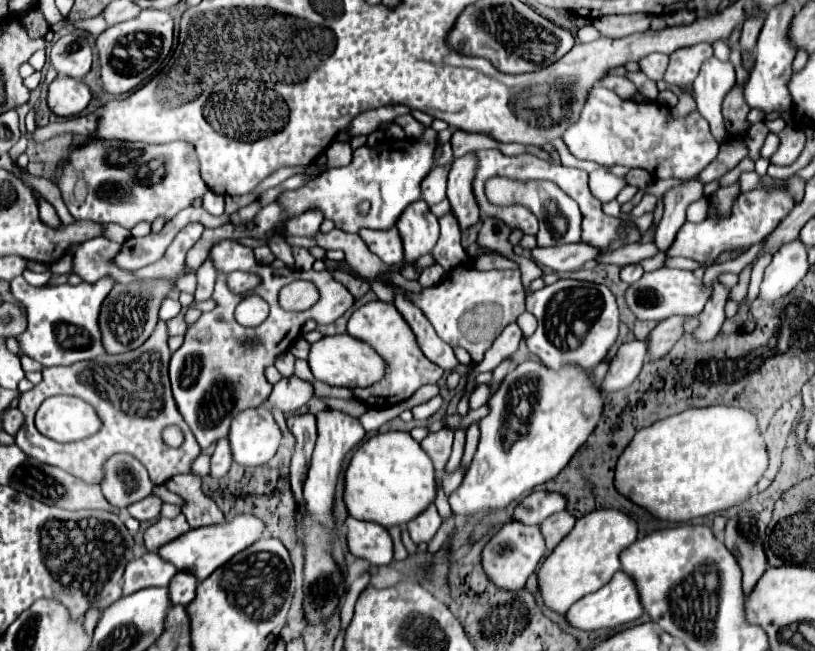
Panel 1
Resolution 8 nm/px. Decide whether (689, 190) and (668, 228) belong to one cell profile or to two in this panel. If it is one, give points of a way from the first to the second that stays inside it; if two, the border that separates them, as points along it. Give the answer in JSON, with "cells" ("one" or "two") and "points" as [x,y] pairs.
{"cells":"one","points":[[678,210]]}

